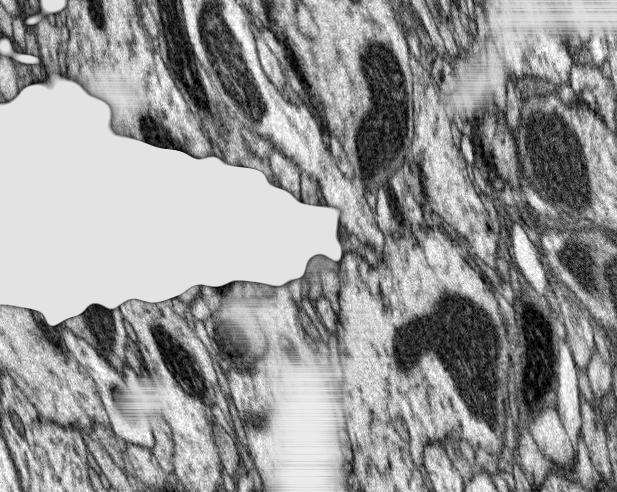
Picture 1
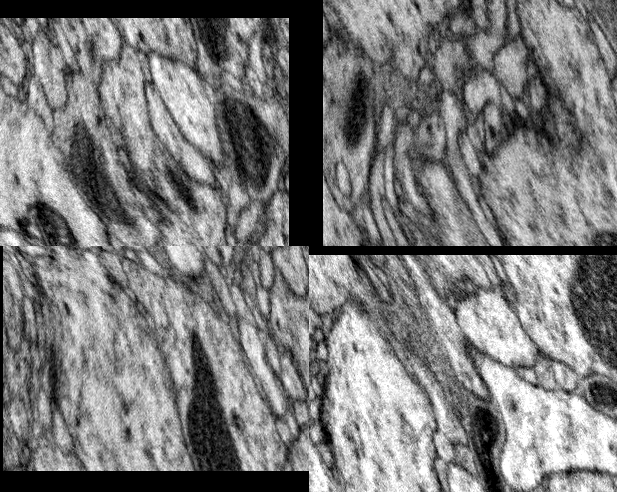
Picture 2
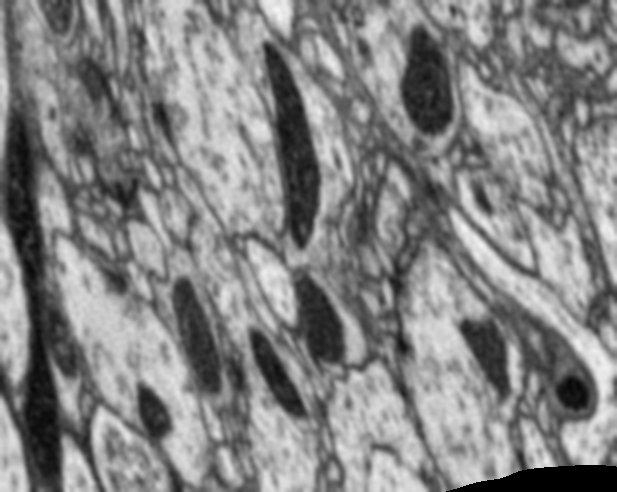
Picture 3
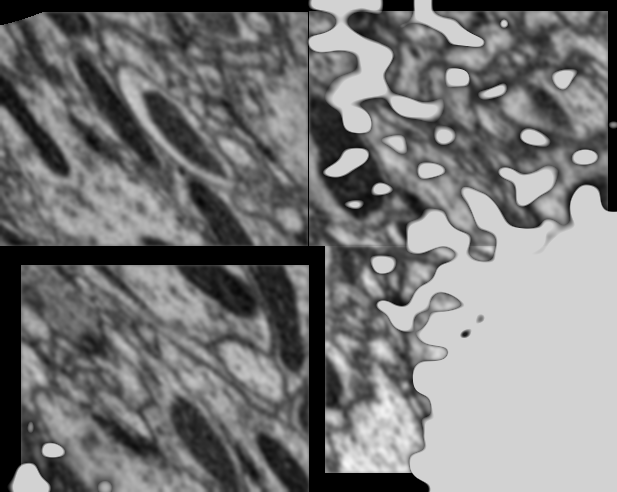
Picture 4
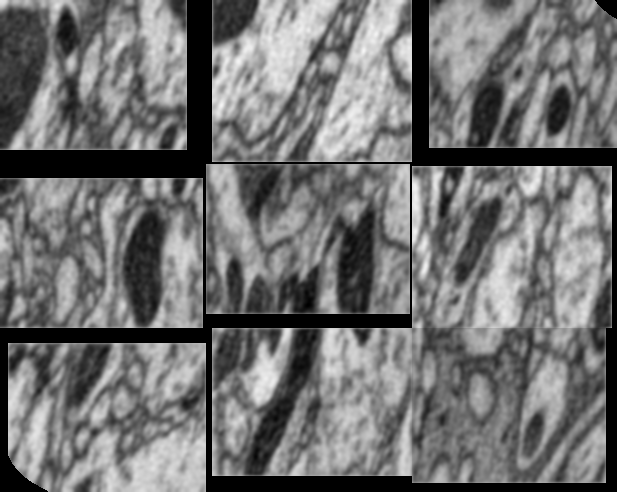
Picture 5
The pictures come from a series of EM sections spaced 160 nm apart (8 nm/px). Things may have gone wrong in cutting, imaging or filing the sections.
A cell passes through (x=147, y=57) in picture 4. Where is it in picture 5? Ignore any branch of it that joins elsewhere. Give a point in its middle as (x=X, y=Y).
(x=235, y=426)

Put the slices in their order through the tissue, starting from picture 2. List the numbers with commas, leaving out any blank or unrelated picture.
2, 3, 4, 1, 5

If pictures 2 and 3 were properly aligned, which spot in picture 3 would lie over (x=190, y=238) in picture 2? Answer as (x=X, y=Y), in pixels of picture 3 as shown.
(x=273, y=414)

